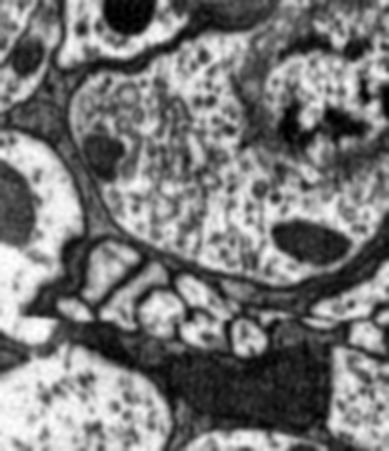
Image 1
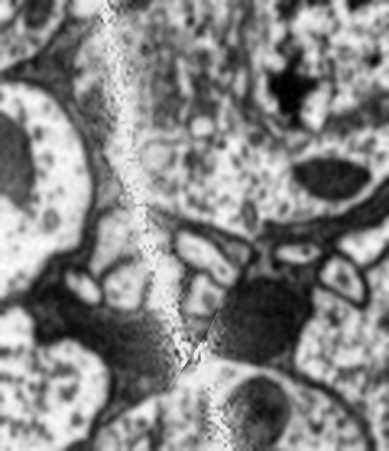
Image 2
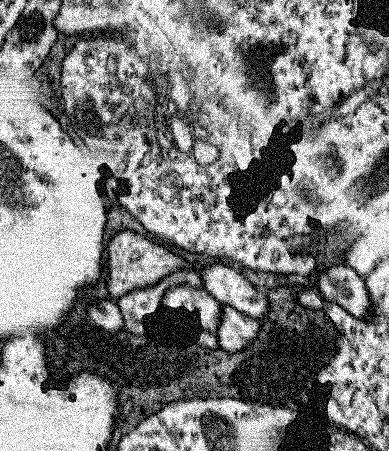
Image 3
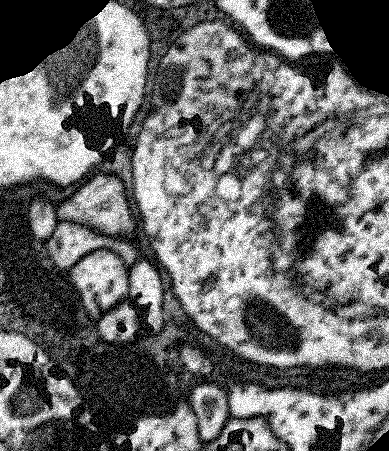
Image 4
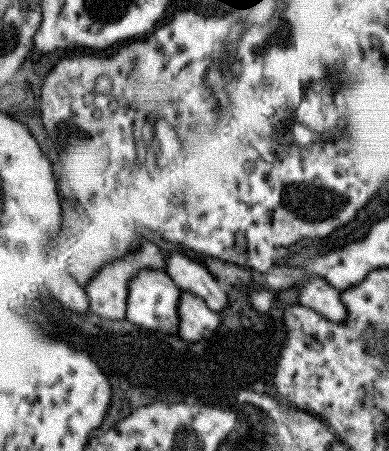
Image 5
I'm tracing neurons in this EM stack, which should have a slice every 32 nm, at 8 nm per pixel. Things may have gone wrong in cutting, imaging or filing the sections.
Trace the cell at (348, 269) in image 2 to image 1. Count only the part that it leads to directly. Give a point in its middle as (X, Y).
(364, 335)

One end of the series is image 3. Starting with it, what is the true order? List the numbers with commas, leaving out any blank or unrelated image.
3, 4, 2, 5, 1

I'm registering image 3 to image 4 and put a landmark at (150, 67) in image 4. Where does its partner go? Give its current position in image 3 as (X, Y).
(64, 128)

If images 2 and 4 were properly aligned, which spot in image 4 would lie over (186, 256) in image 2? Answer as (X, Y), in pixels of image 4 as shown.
(133, 276)

